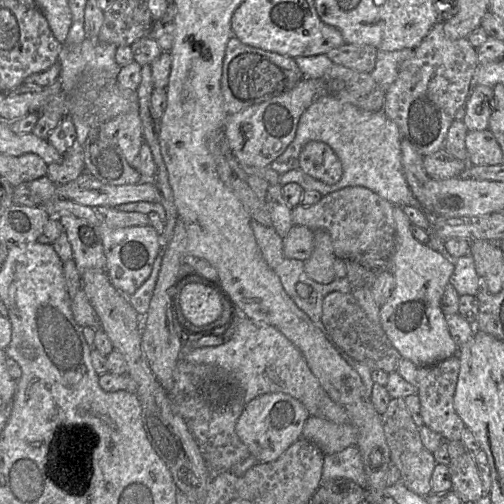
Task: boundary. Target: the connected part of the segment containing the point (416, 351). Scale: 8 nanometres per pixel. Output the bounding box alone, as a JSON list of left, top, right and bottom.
[379,206,459,367]

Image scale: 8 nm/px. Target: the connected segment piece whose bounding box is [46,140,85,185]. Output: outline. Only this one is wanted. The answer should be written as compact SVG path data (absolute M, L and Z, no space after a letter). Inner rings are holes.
M76 140L58 163L48 165L46 176L56 185L69 183L85 172L82 145Z

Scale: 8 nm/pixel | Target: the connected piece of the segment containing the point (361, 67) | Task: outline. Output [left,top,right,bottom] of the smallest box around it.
[328,43,377,73]

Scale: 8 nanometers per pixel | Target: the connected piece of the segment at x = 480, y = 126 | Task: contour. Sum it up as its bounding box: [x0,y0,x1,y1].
[463,85,493,131]

